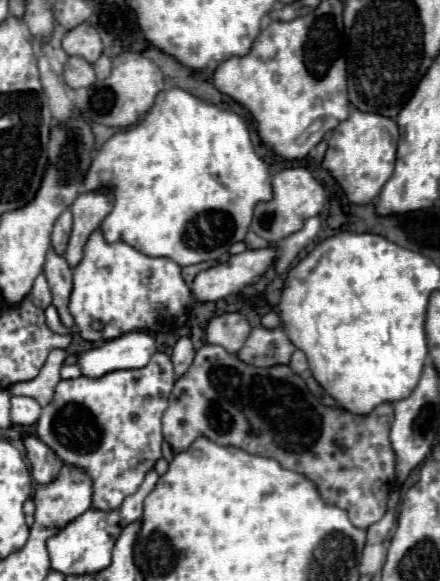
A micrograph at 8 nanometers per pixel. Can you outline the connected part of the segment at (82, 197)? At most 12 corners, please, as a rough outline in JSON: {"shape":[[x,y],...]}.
{"shape":[[106,191],[80,193],[66,261],[76,267],[84,245],[112,209]]}

